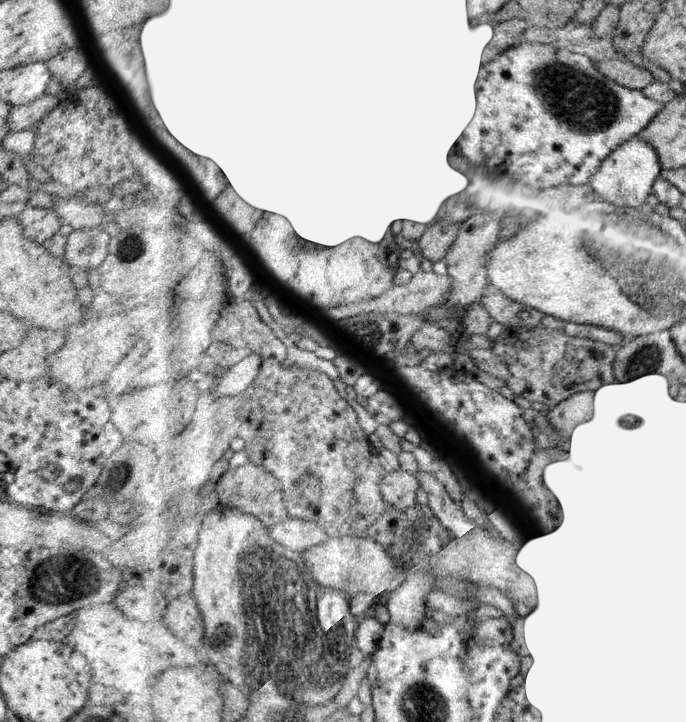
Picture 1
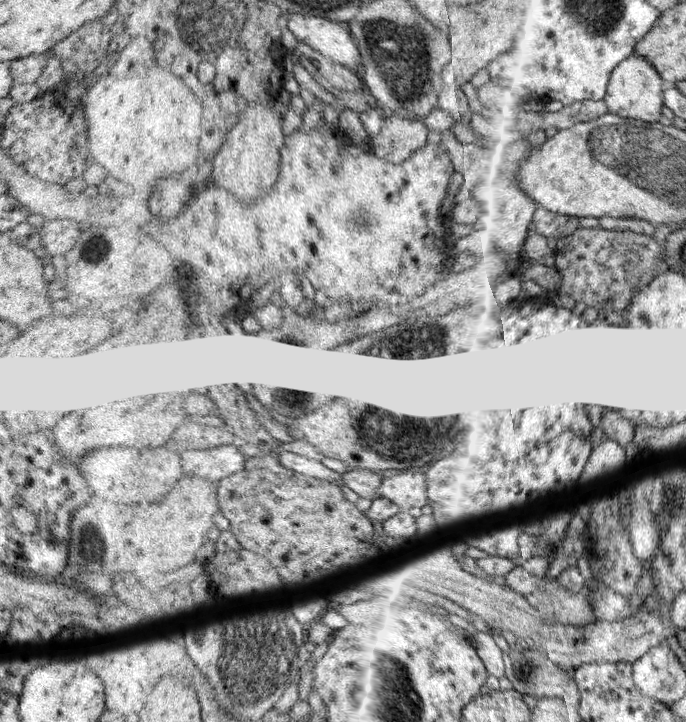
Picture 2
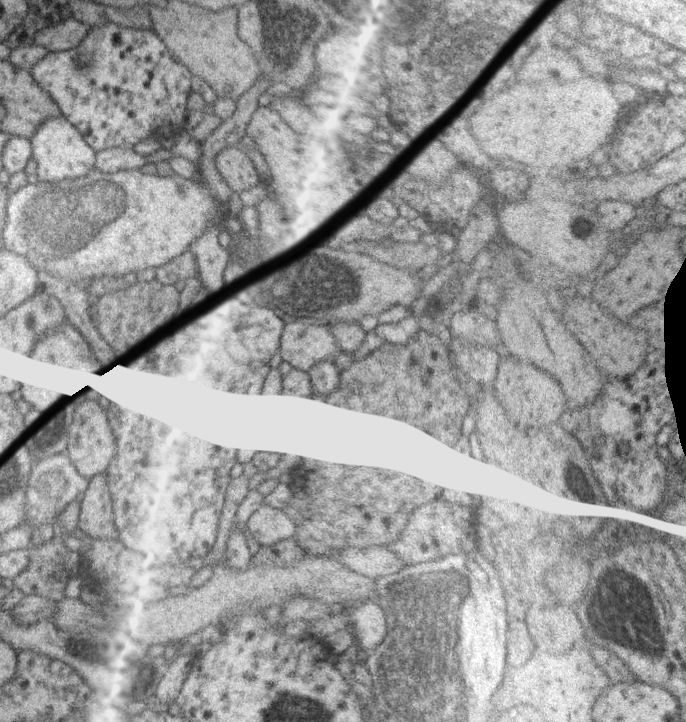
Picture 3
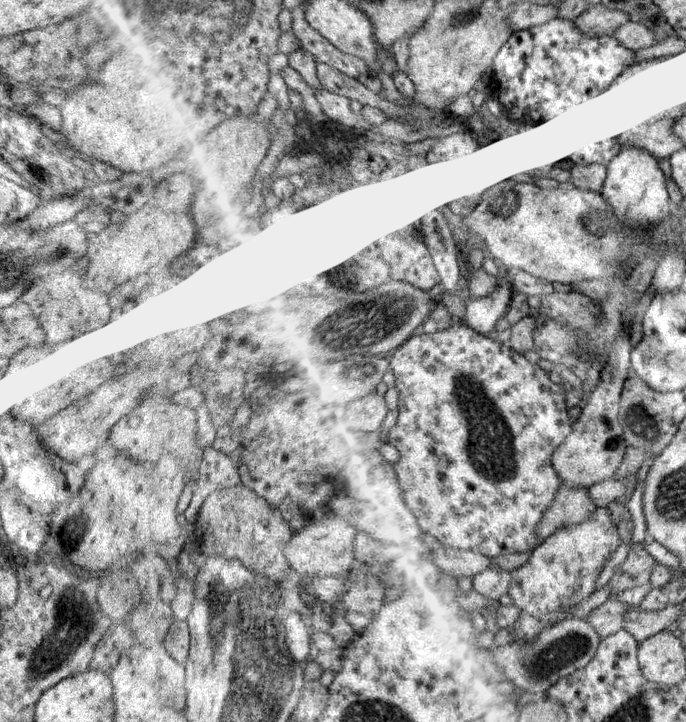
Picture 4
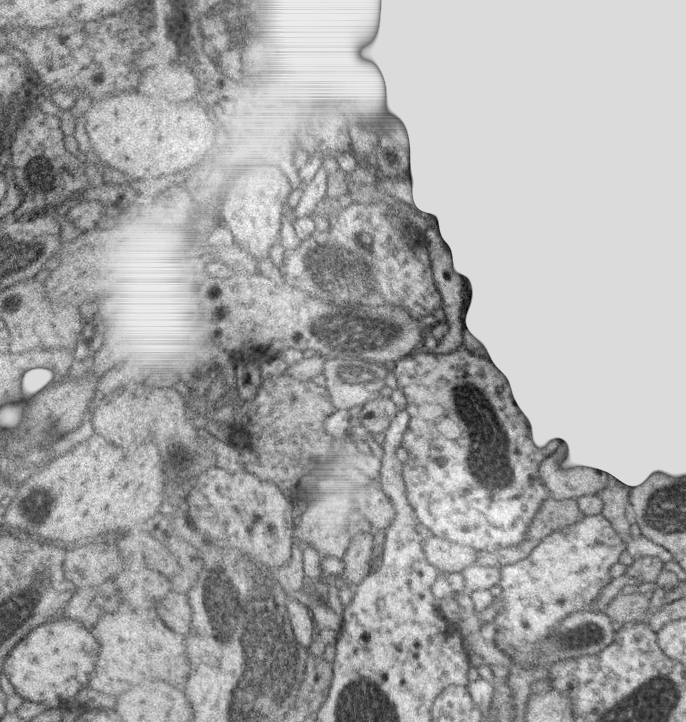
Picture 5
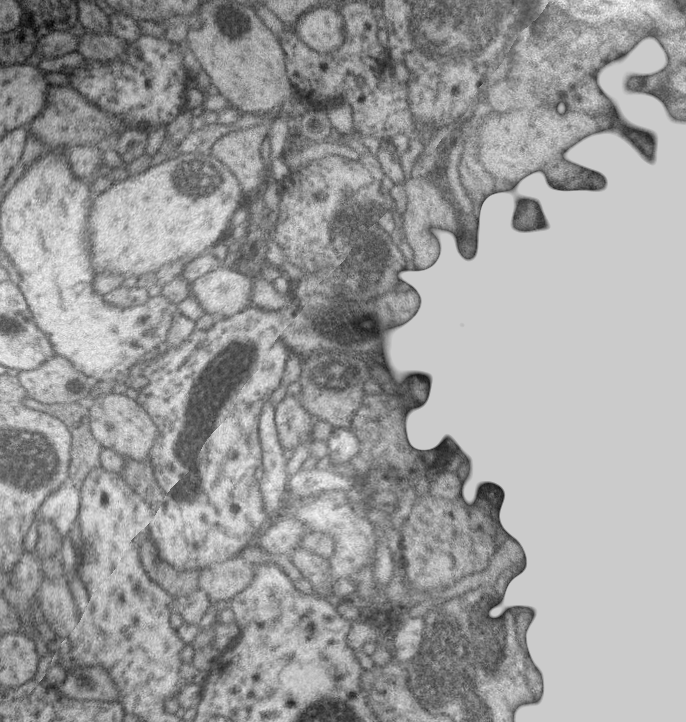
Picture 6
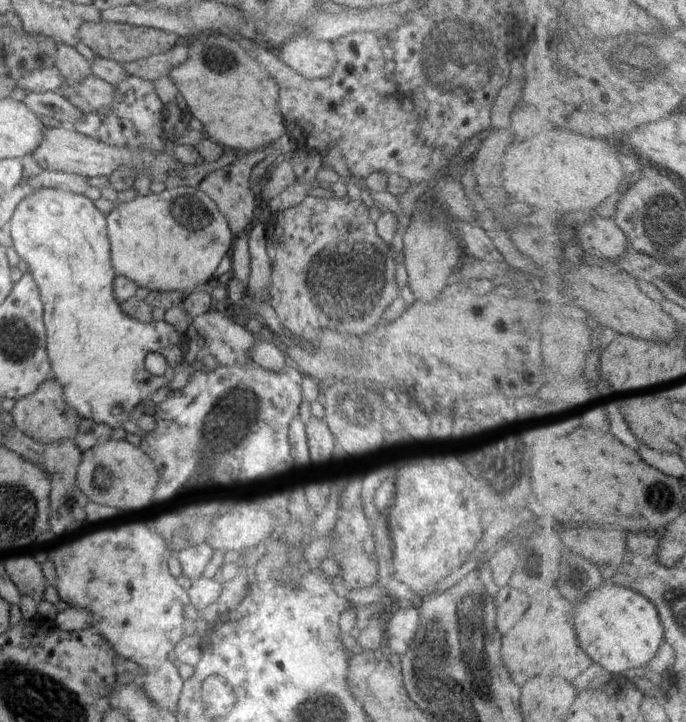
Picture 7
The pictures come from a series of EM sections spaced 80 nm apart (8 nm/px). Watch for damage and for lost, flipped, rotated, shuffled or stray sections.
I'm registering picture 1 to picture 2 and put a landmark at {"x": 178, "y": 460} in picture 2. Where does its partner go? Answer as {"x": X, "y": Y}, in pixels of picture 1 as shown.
{"x": 201, "y": 390}

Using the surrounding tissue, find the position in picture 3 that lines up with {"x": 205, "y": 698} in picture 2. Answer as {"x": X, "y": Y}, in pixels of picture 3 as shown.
{"x": 481, "y": 721}

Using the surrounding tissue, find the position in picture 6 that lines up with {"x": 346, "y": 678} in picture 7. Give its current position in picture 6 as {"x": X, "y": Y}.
{"x": 352, "y": 689}

